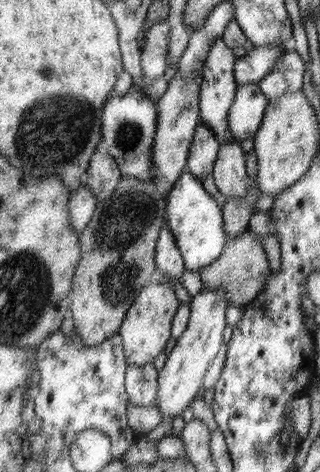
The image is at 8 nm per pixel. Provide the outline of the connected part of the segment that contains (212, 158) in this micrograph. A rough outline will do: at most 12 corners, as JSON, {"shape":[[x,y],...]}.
{"shape":[[204,125],[196,130],[188,171],[201,181],[214,171],[221,145]]}

